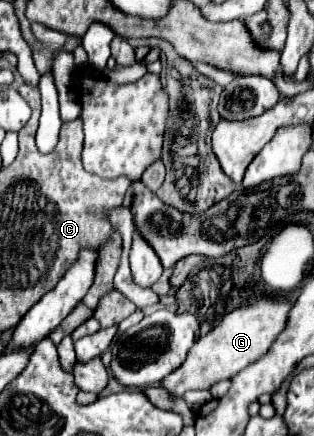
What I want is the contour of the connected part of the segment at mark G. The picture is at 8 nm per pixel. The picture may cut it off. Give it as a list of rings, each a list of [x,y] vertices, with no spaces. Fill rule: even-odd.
[[[265,298],[255,302],[253,306],[237,308],[225,314],[223,320],[209,334],[201,336],[193,344],[187,360],[175,372],[161,380],[161,386],[169,394],[183,398],[183,394],[189,390],[207,390],[221,380],[233,378],[243,368],[257,362],[269,350],[273,338],[277,338],[277,334],[285,328],[289,306],[291,304],[287,302],[287,298]]]

